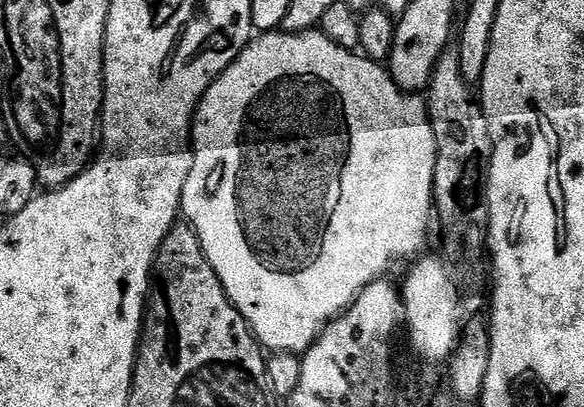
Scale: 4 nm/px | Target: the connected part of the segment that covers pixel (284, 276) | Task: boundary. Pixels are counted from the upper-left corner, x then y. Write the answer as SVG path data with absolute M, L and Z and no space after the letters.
M320 29L309 30L306 34L265 32L254 37L249 45L245 47L245 51L214 80L211 88L207 88L207 92L201 97L201 103L197 105L197 113L193 115L191 141L193 143L193 163L191 164L191 176L187 176L187 184L183 188L181 214L184 221L188 222L199 236L203 252L207 256L211 268L215 268L231 304L247 320L249 329L252 330L253 335L257 337L257 341L261 343L266 351L278 354L301 354L308 350L313 341L321 335L322 330L359 297L363 287L370 286L386 273L385 269L389 266L389 258L405 258L408 254L413 254L416 250L421 250L425 246L425 237L429 234L429 220L431 222L433 218L431 195L433 192L433 177L435 176L435 160L437 159L435 132L431 132L431 120L429 119L429 107L426 99L420 93L402 90L384 65L378 64L360 53L339 48L339 44L327 40L327 36L323 36Z

